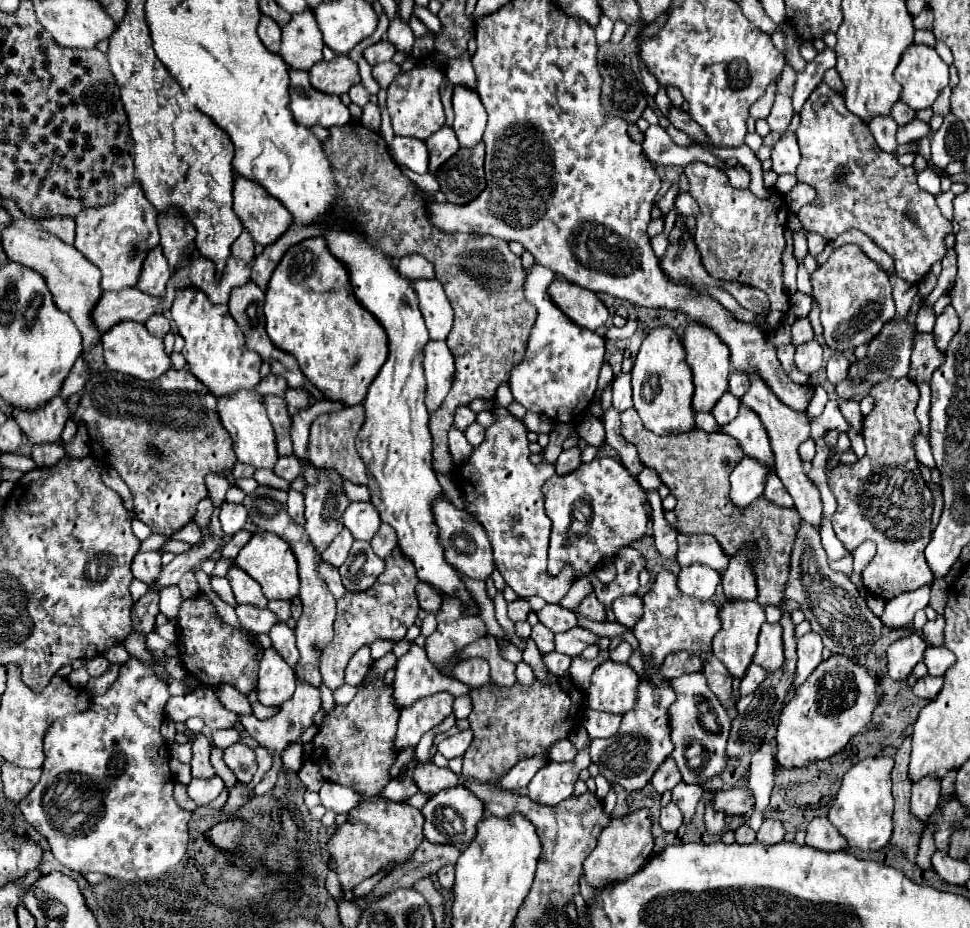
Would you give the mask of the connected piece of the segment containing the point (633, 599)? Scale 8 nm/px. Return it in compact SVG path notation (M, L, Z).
M621 596L613 602L613 614L619 624L633 628L633 624L643 616L643 600L639 596Z

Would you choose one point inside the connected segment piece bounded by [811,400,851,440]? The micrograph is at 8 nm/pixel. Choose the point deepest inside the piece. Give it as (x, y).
(831, 419)

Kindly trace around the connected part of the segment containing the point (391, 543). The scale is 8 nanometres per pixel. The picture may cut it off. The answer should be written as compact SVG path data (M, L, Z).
M381 524L377 534L371 538L371 548L379 558L385 558L395 548L395 544L397 544L395 530L389 528L387 524Z

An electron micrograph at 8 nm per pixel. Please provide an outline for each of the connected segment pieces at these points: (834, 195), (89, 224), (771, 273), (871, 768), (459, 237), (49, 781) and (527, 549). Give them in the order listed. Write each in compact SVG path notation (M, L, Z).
M821 82L815 92L807 98L801 110L801 124L795 130L795 138L801 148L801 162L797 166L799 182L807 182L817 190L817 198L797 212L801 226L807 232L821 234L827 242L835 240L839 234L855 228L867 234L881 250L885 250L895 260L897 276L909 284L919 284L931 266L945 256L945 238L951 232L951 222L939 212L935 198L917 186L917 172L913 166L901 166L895 154L887 154L877 148L867 124L847 110L843 96L839 96L831 86Z
M131 184L131 188L125 188L113 204L87 208L75 218L77 238L73 246L101 270L103 290L123 290L137 284L147 252L159 244L157 214L159 212L155 212L153 204L145 198L141 186Z
M703 162L687 164L685 176L689 178L689 194L699 204L693 240L707 274L717 280L741 282L763 290L769 296L771 310L759 316L761 324L765 330L781 326L781 316L789 310L789 298L781 280L781 254L785 250L787 224L785 202L779 196L773 196L773 200L761 200L751 194L751 190L737 190L729 184L729 178L723 170Z
M887 756L865 758L843 776L841 790L829 810L829 820L847 838L851 848L875 852L889 842L893 832L893 796L891 796L893 764L895 760Z
M349 122L331 128L331 136L323 146L333 164L335 182L341 188L339 200L335 200L335 216L339 220L353 220L369 242L391 258L403 258L407 254L425 256L435 264L435 276L443 284L455 310L455 322L447 336L447 346L455 358L453 386L441 408L429 418L433 468L435 472L451 474L453 460L447 446L447 430L453 422L455 408L471 404L475 398L493 400L497 386L509 380L509 370L519 364L525 354L527 338L537 318L535 306L531 306L523 294L527 272L519 256L515 256L503 240L435 228L427 216L427 204L419 188L391 160L379 132L371 132L359 122Z
M131 656L119 670L119 678L111 684L111 688L101 694L101 696L93 696L89 702L89 708L75 714L75 716L63 716L59 720L55 720L45 736L43 736L43 746L45 746L45 762L43 762L43 774L41 780L37 782L37 786L31 790L31 794L27 794L21 802L19 802L19 810L23 812L25 820L49 842L49 848L53 852L53 856L67 866L69 870L75 872L99 872L105 876L113 876L113 878L121 878L121 880L135 880L135 878L149 878L149 876L159 876L169 872L185 854L187 850L187 840L189 840L189 832L187 832L187 824L191 820L191 812L183 810L177 806L175 798L173 798L173 776L169 772L169 750L167 744L159 732L165 716L163 716L163 708L169 700L169 692L167 692L167 684L163 680L159 680L159 676L155 676L155 670L151 664L143 662L143 660L135 660L135 656Z
M495 406L497 422L487 428L485 440L473 448L471 458L455 472L455 484L463 492L465 512L469 512L487 532L497 570L519 598L539 596L549 604L557 604L573 584L573 570L565 568L557 578L547 574L547 548L551 534L551 520L543 508L541 486L555 474L555 466L529 462L527 428L505 408Z

